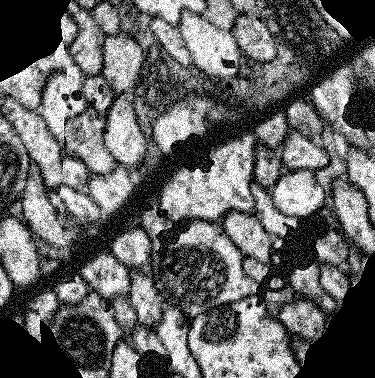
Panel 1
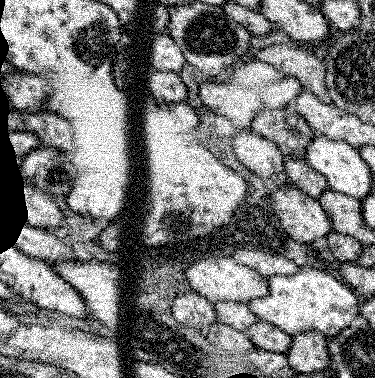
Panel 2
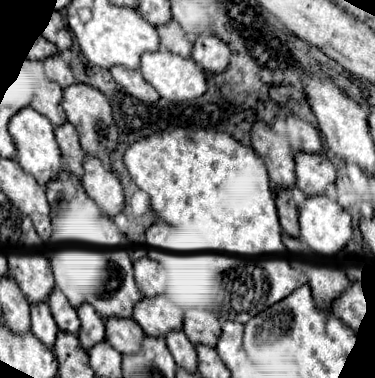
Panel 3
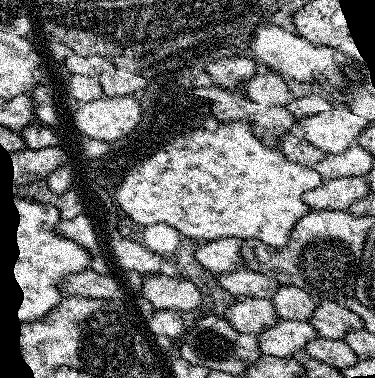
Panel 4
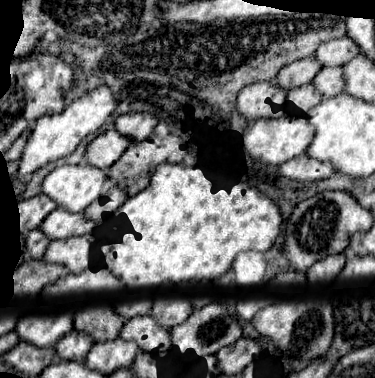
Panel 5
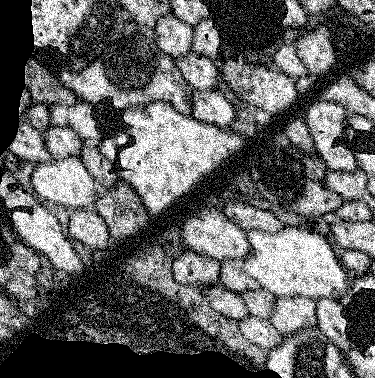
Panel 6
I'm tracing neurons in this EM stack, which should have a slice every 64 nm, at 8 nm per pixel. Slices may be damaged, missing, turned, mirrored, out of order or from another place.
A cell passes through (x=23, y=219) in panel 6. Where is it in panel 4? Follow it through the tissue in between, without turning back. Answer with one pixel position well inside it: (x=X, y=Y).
(x=297, y=58)

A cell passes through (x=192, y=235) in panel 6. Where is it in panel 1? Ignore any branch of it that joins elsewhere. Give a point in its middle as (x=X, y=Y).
(x=213, y=51)

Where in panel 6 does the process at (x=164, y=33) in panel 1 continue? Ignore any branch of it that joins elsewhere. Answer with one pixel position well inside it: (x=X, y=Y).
(x=244, y=215)

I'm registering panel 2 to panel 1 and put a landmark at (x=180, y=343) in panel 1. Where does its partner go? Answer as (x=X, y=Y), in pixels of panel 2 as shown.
(x=123, y=10)

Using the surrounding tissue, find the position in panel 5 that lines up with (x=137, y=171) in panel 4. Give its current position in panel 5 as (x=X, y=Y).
(x=265, y=195)

